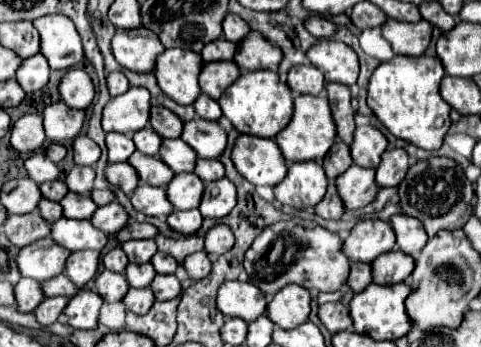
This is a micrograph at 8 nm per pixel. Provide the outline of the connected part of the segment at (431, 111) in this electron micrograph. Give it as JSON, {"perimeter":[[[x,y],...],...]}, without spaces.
{"perimeter":[[[395,56],[373,72],[369,80],[367,104],[391,130],[391,134],[409,140],[427,152],[435,152],[441,148],[443,138],[451,126],[451,106],[439,94],[443,78],[445,68],[439,56]]]}

